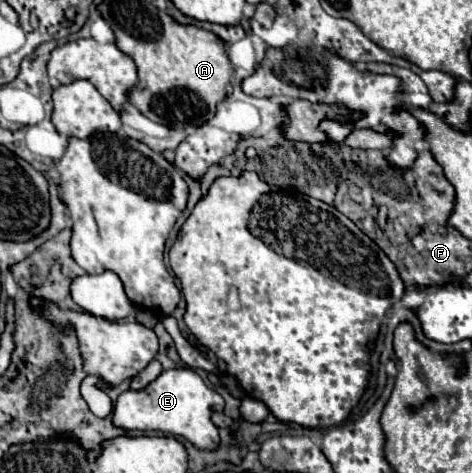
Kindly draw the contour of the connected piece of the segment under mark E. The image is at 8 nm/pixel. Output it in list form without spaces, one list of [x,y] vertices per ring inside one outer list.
[[[177,367],[163,371],[141,391],[121,393],[115,403],[113,423],[127,431],[161,431],[173,437],[183,437],[201,449],[215,449],[219,445],[219,431],[211,421],[211,413],[223,411],[223,407],[223,397],[209,389],[197,371]]]

